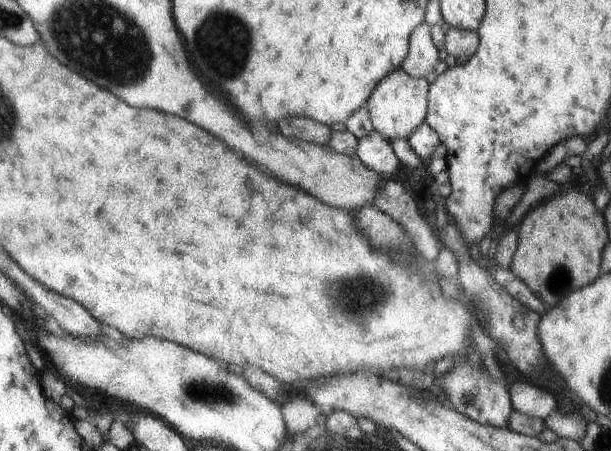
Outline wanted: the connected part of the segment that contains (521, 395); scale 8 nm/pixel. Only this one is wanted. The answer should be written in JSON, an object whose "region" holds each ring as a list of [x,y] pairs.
{"region":[[[514,382],[509,390],[513,410],[530,417],[545,420],[557,410],[553,394],[546,389],[538,390],[526,382]]]}

